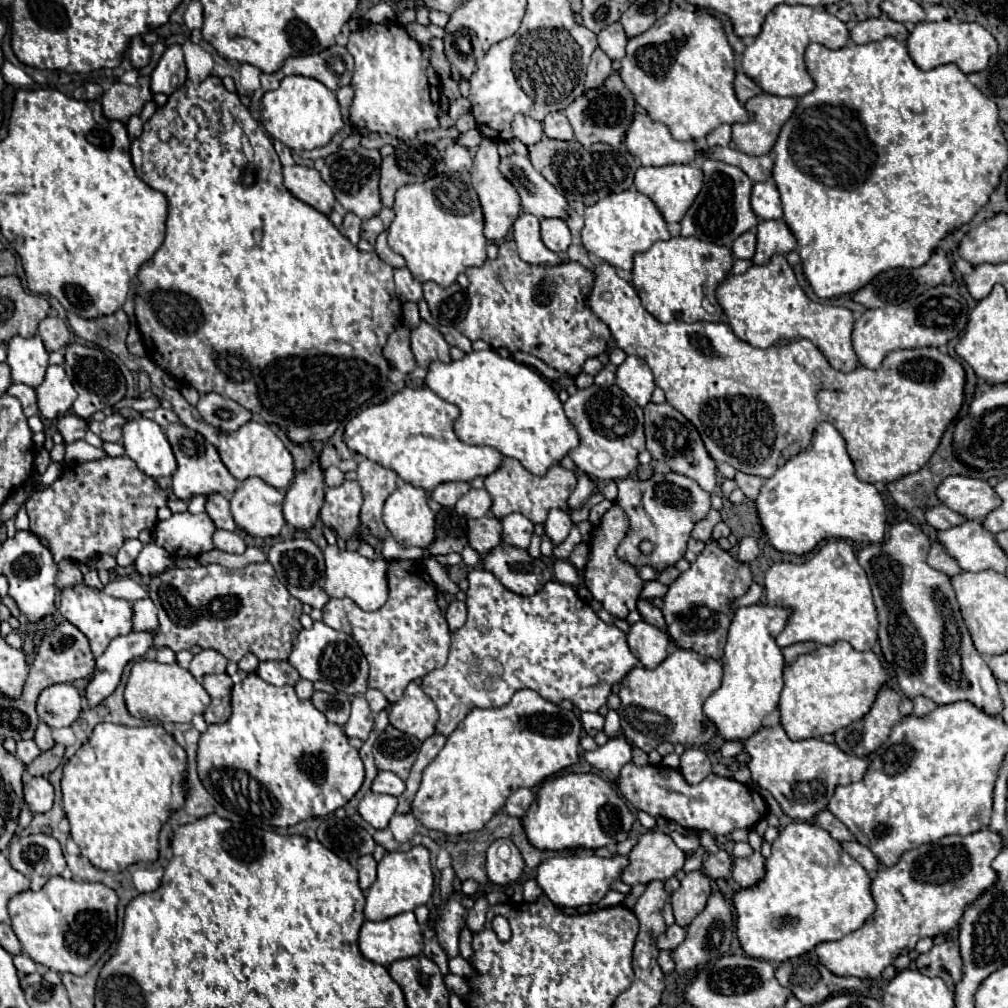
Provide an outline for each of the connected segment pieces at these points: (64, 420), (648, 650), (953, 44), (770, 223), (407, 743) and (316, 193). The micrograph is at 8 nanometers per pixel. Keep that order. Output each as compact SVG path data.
M65 414L57 420L57 430L61 432L65 442L73 442L73 440L83 440L85 438L87 424L83 422L83 418L79 418L75 414Z
M643 620L631 626L627 642L631 652L643 662L645 668L657 668L657 664L661 664L661 660L667 656L667 634L659 628L653 628L651 624L645 624Z
M919 22L907 40L907 50L921 70L931 70L953 62L963 74L971 74L987 68L989 58L997 52L997 40L977 22Z
M767 220L757 226L757 252L753 264L767 264L775 254L787 254L797 246L797 240L783 220Z
M387 726L373 746L373 756L379 770L395 772L401 780L407 780L419 750L421 740L403 734L393 726Z
M285 166L283 168L283 178L285 178L285 188L299 198L301 202L313 206L315 210L329 214L333 204L335 204L335 196L333 190L321 180L319 172L315 168L309 166Z

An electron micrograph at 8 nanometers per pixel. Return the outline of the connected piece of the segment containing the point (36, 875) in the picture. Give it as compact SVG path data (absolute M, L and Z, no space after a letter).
M47 834L15 836L11 840L9 860L15 870L31 880L31 890L39 890L51 876L63 874L67 866L61 844Z

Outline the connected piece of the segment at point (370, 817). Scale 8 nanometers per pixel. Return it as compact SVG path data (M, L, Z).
M367 792L365 798L359 802L359 814L363 816L365 822L369 822L377 830L387 828L395 808L397 808L397 798L389 794Z

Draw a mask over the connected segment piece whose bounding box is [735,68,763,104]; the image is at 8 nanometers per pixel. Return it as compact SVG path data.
M739 68L739 70L737 70L737 76L735 76L735 94L737 94L739 102L745 104L749 98L763 94L763 90Z

